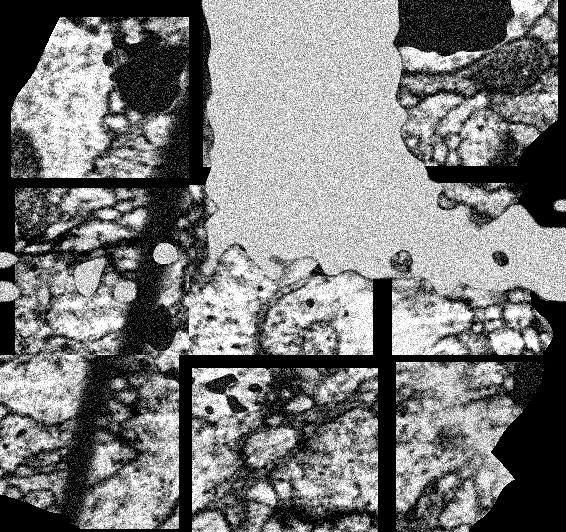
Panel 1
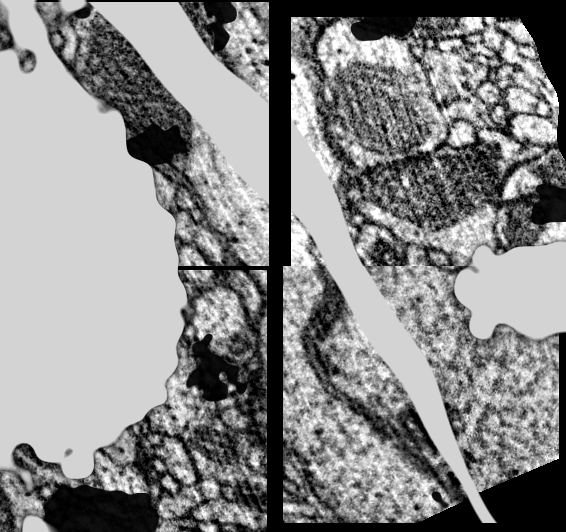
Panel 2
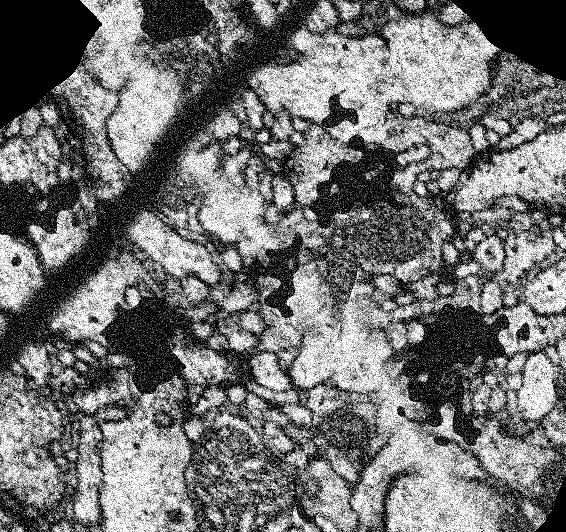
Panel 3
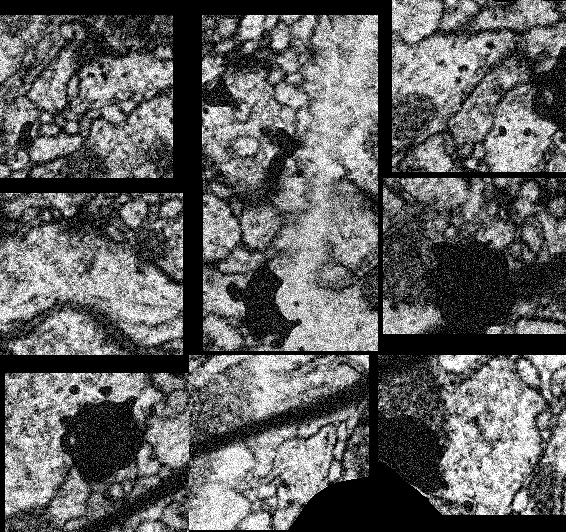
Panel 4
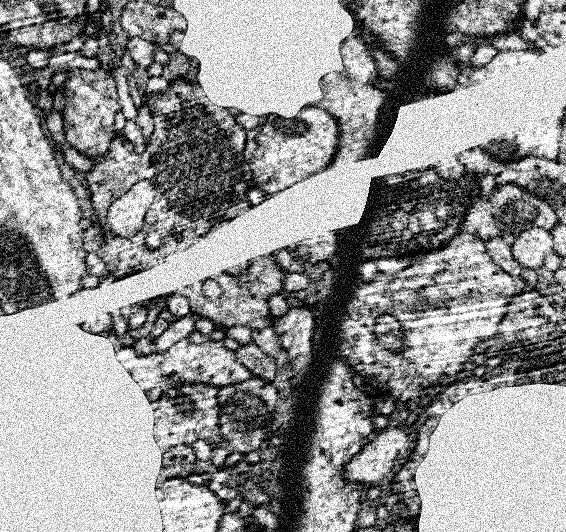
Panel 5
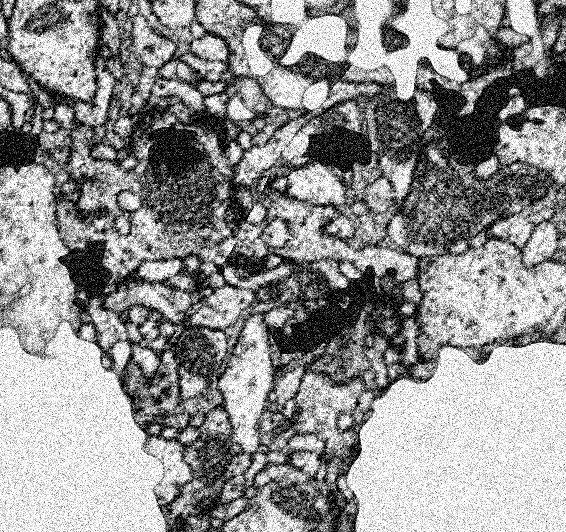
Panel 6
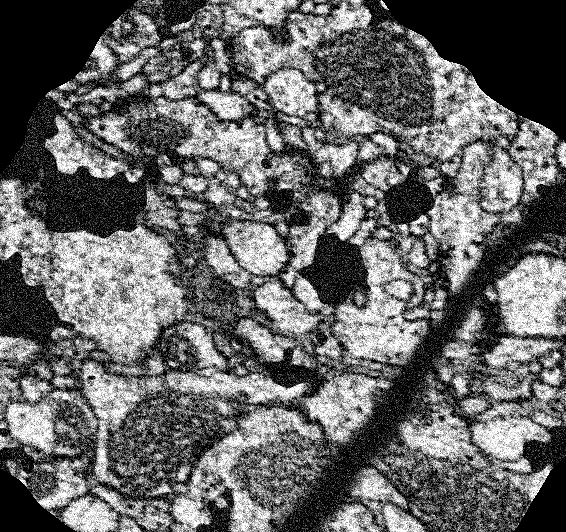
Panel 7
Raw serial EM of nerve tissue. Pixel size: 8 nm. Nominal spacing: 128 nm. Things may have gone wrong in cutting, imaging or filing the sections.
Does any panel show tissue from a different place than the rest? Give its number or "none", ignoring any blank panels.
none

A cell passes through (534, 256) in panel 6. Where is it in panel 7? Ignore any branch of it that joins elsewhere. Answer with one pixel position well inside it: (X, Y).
(90, 514)

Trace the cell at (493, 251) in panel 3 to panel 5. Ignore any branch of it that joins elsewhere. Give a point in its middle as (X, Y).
(142, 51)

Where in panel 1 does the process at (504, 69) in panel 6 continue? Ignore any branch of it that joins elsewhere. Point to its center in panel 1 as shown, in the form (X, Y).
(420, 122)

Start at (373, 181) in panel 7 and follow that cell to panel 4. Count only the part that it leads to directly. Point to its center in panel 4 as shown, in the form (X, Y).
(156, 154)

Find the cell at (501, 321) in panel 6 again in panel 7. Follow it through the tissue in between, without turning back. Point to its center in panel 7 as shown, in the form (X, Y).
(286, 479)

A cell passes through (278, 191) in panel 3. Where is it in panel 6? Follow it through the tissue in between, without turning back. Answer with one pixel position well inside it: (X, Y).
(155, 270)

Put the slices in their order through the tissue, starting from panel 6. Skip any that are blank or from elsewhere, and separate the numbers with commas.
6, 3, 1, 5, 4, 2, 7

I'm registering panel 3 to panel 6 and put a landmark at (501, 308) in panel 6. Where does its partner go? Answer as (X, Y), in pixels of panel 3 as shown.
(123, 500)

